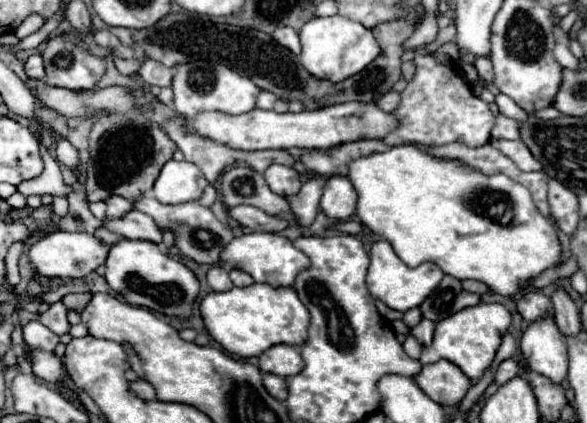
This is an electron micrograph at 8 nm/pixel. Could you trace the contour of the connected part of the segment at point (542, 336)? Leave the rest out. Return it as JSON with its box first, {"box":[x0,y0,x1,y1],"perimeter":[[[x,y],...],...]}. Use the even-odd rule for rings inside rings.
{"box":[519,317,567,385],"perimeter":[[[553,317],[531,323],[519,341],[525,365],[561,385],[567,377],[567,343]]]}

